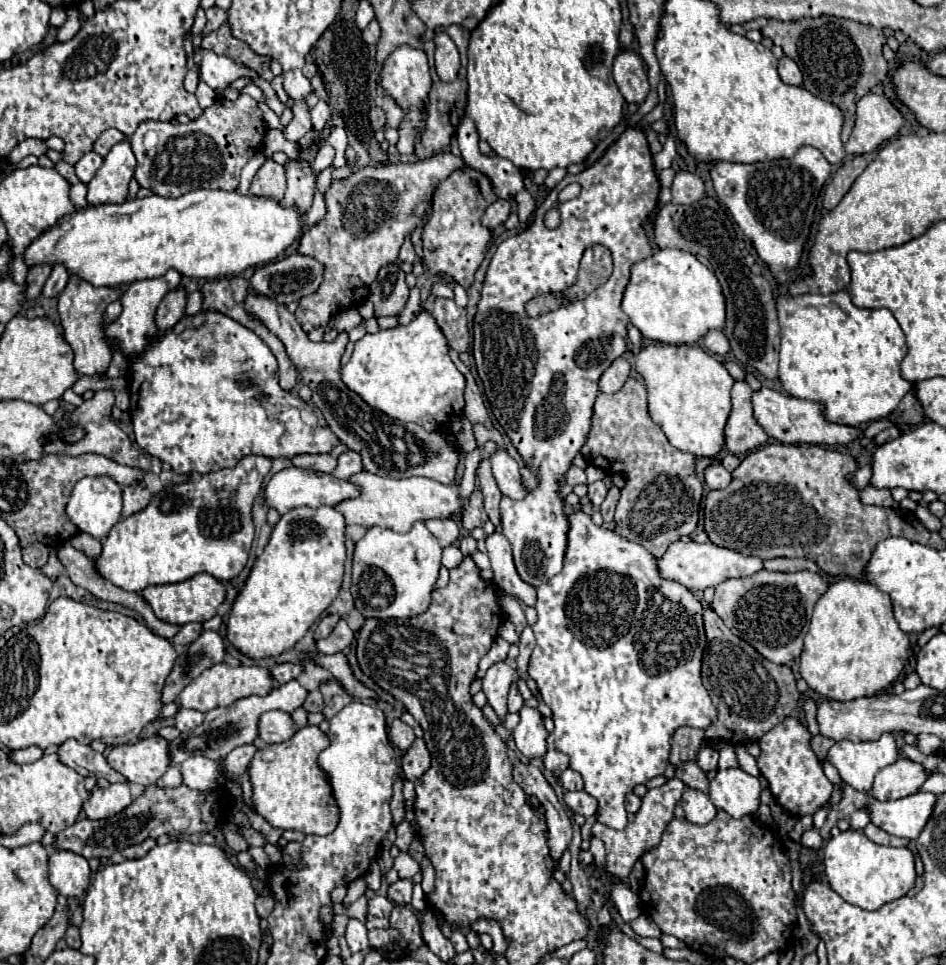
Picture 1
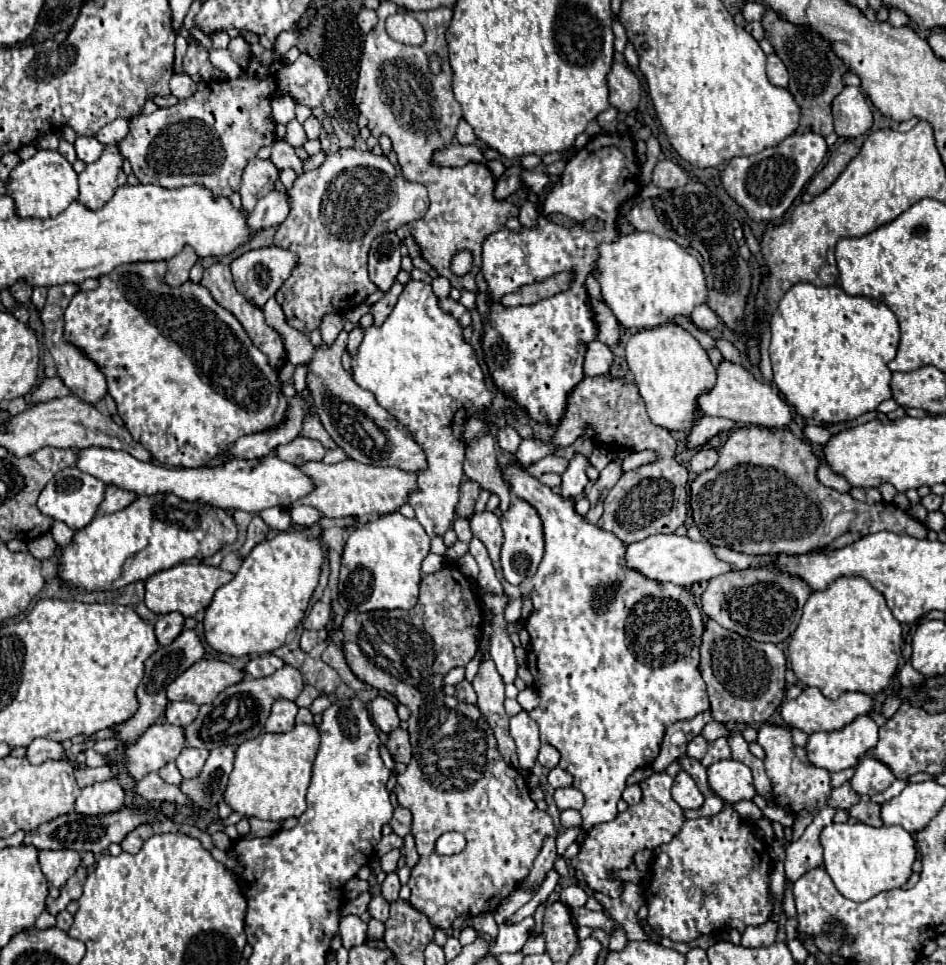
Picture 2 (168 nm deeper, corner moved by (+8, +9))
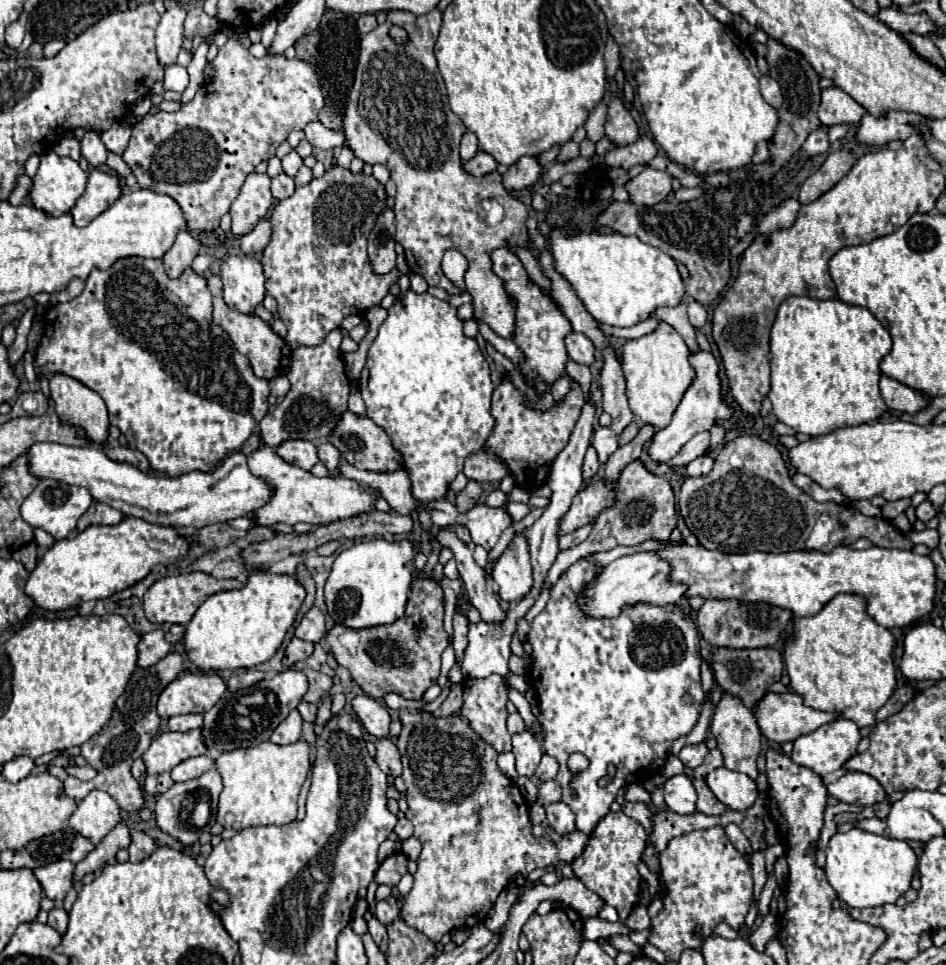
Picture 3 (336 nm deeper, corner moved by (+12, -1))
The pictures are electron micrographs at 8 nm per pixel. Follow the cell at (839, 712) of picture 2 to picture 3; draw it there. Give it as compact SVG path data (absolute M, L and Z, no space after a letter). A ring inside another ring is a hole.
M767 691L767 695L763 695L763 699L759 699L759 703L755 703L753 707L753 715L755 721L761 729L761 733L775 743L783 743L783 741L795 741L797 737L815 731L817 727L837 719L835 713L825 713L825 711L817 711L811 707L803 705L803 699L797 693L771 693Z

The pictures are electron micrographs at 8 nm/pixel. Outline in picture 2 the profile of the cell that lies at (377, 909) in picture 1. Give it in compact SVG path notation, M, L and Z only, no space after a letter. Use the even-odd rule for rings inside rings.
M373 895L373 899L371 899L371 903L369 903L369 907L367 907L367 911L371 913L371 917L373 919L379 919L379 921L387 921L387 917L389 917L389 901L383 897L383 895Z

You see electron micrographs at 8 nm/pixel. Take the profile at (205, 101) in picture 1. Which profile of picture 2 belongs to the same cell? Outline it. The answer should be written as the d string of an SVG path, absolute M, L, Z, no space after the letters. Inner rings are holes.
M175 73L175 75L171 77L169 87L171 87L171 93L173 93L175 97L179 97L179 99L187 99L187 97L191 97L191 95L197 91L197 83L195 83L191 77L179 75L179 73Z

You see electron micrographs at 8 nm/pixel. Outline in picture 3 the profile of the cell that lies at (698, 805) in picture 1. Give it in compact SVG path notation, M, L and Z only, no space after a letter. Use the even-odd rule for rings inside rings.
M675 775L665 783L665 805L679 815L695 813L697 793L693 781L687 775Z

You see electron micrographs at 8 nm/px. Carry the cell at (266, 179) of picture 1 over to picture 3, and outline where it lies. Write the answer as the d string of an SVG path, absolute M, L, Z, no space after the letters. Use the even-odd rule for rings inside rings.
M251 173L243 183L239 197L233 201L229 209L231 233L235 235L235 239L247 235L255 227L255 223L259 223L259 219L267 215L269 207L273 205L269 185L271 179L267 173L265 175Z

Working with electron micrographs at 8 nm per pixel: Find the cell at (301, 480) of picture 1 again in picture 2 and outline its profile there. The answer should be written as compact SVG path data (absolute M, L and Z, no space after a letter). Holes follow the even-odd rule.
M89 447L79 451L75 463L81 471L101 479L107 485L117 485L129 489L137 495L157 495L157 493L175 493L185 501L203 501L221 509L243 509L251 513L261 513L269 507L287 509L299 497L305 497L315 489L311 477L307 477L297 465L281 461L277 455L263 459L233 459L219 467L199 467L199 469L169 469L155 463L143 463L131 457L125 451L111 451L101 447Z

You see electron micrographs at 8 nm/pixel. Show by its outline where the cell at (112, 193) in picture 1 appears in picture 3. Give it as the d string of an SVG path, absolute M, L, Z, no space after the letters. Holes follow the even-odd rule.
M91 169L87 189L71 209L73 223L77 227L85 227L99 213L103 213L111 203L115 203L119 199L119 195L121 195L121 189L119 189L119 181L115 177L101 173L97 169Z

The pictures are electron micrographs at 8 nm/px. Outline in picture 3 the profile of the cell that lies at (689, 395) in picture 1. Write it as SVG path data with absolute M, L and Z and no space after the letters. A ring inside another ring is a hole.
M663 321L653 333L647 333L639 339L629 339L623 345L621 369L627 381L625 395L629 399L629 409L643 423L655 425L655 429L667 427L683 393L695 377L695 371L689 365L689 349L683 337Z

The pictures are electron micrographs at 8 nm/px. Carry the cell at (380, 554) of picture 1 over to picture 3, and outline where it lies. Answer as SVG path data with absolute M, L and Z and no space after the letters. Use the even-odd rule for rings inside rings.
M377 537L371 541L355 543L353 547L341 551L325 583L325 603L331 619L349 629L367 629L377 625L391 625L403 617L413 581L413 559L419 549L427 553L431 545L413 545L407 539L389 543Z

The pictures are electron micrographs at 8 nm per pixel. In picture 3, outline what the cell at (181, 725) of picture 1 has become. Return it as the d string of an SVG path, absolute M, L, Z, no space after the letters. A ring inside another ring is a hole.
M175 715L167 725L171 731L191 731L203 725L203 715Z

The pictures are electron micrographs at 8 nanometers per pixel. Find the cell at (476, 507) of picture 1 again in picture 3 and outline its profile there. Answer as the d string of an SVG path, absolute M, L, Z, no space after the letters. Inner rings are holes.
M469 481L467 487L461 493L457 493L455 499L459 513L467 513L471 507L475 507L479 503L479 497L481 497L481 485L477 481Z

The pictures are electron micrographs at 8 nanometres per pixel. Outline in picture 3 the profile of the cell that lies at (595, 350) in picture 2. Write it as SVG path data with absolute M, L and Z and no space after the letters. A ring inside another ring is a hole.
M571 331L567 333L565 339L565 347L567 347L567 355L583 365L591 365L593 363L593 353L595 353L595 345L591 343L591 339L587 339L587 335Z

